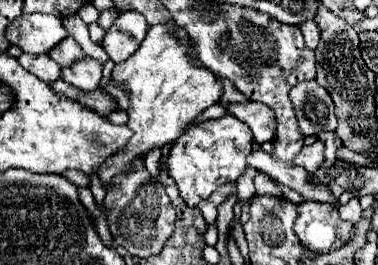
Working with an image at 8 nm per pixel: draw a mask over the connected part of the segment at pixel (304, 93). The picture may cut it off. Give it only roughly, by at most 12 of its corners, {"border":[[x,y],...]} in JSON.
{"border":[[317,80],[289,98],[305,136],[337,128],[333,100]]}

